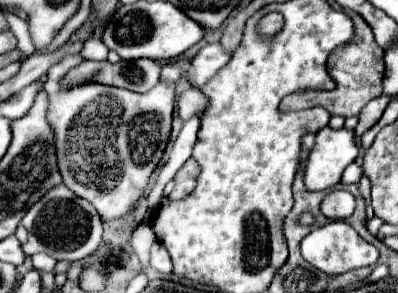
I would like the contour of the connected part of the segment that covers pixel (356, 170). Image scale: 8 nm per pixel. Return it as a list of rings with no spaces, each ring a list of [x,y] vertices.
[[[351,163],[342,175],[341,183],[344,184],[357,184],[363,174],[362,167],[356,163]]]

